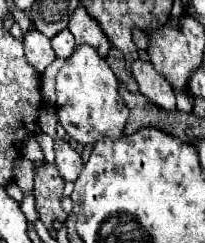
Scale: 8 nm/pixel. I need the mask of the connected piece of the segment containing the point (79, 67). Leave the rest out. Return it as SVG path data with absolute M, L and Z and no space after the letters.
M91 46L77 48L57 74L57 122L71 140L95 144L101 138L117 138L127 122L127 106L119 96L119 82L109 64Z

